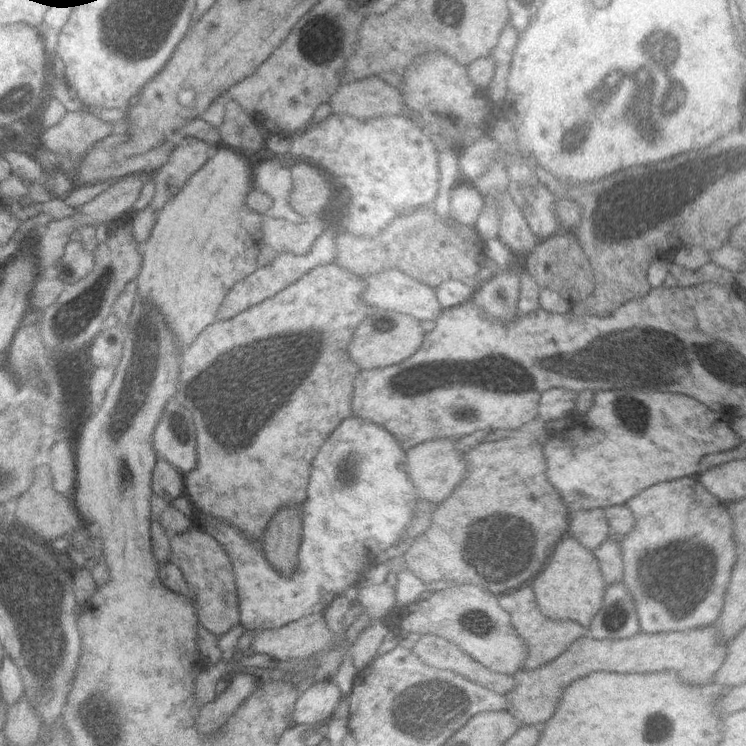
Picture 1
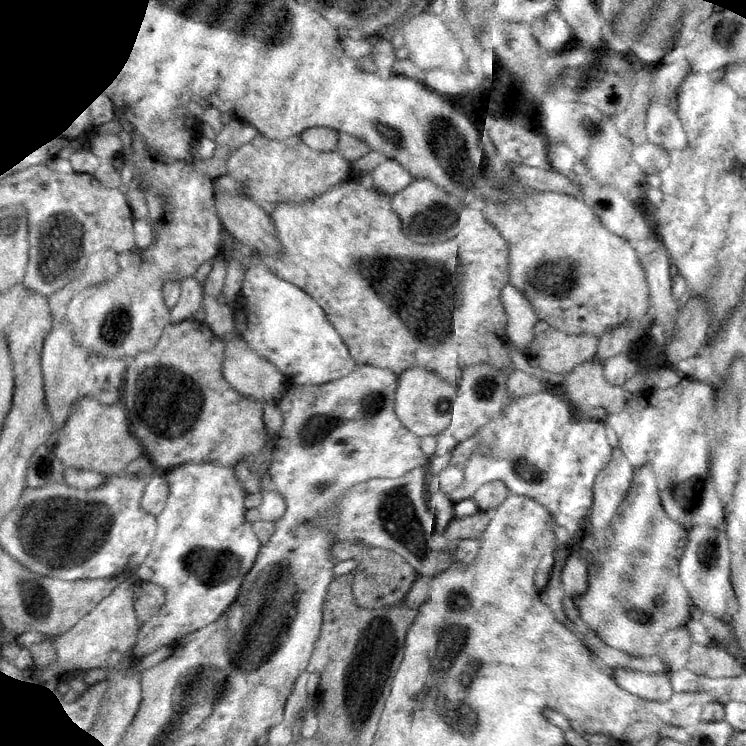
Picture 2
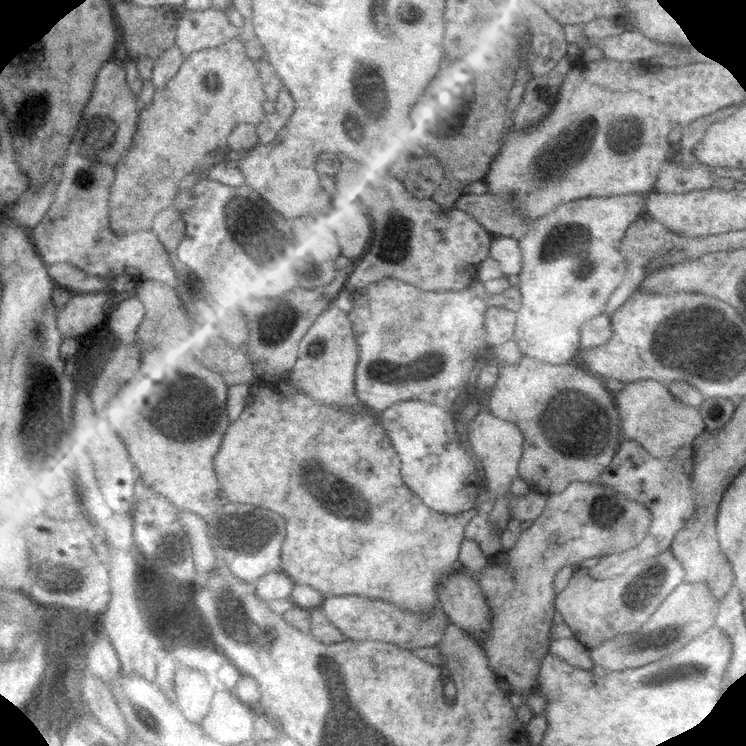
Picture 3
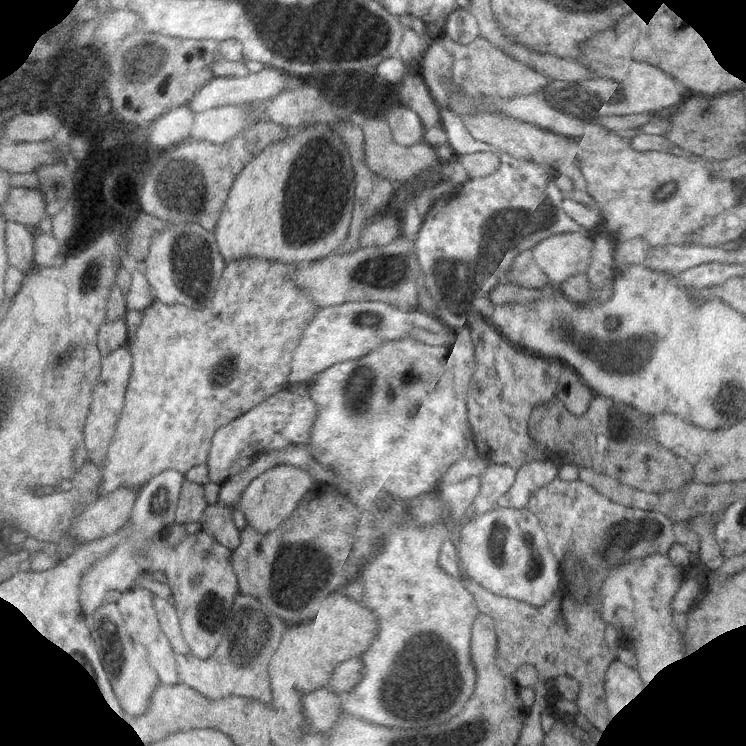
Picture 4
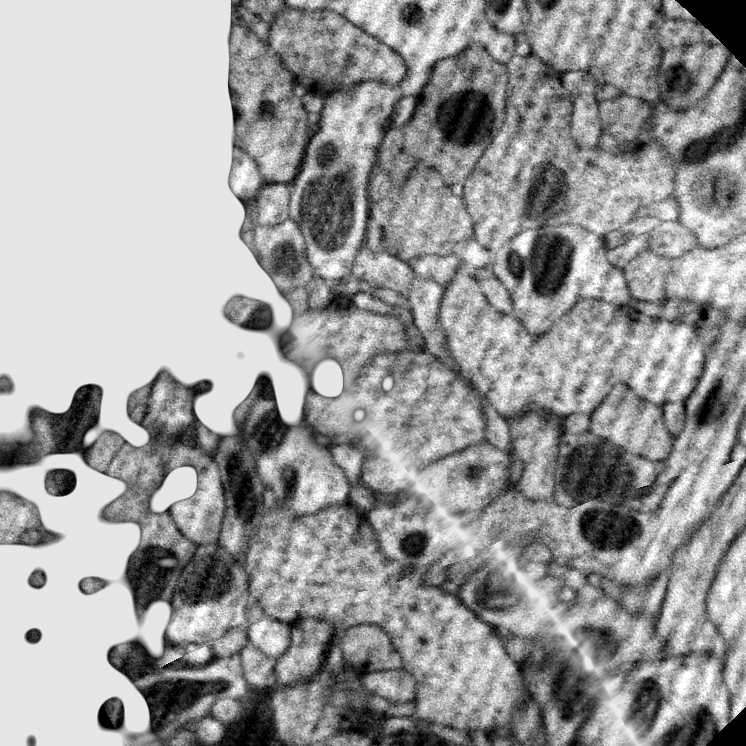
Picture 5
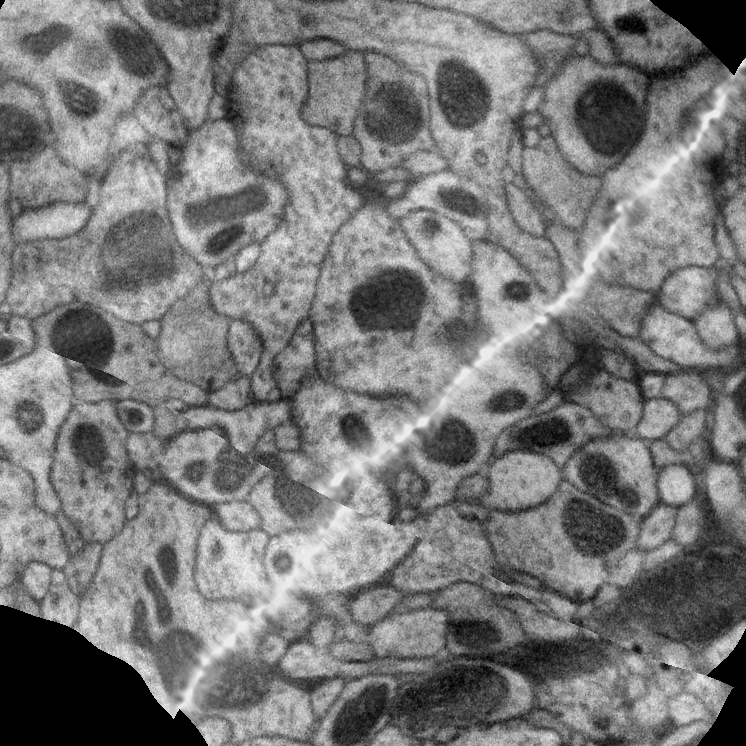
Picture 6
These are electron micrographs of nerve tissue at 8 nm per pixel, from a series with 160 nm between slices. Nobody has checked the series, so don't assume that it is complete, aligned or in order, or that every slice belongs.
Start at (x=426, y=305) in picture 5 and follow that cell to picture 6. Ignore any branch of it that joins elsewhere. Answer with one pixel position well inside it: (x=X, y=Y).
(x=244, y=346)

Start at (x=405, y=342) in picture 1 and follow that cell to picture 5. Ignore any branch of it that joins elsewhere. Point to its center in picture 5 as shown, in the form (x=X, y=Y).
(x=306, y=478)

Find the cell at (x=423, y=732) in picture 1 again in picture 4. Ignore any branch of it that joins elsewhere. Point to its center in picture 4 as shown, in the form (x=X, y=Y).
(x=137, y=608)

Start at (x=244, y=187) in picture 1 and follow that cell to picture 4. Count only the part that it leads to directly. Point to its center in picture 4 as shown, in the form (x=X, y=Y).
(x=304, y=198)

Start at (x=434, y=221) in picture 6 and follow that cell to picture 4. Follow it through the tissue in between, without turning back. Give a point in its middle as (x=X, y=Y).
(x=269, y=499)

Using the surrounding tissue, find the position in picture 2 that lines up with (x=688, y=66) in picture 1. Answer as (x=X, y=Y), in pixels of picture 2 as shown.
(x=431, y=733)

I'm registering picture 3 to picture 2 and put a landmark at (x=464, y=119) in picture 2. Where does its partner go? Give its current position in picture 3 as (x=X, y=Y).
(x=203, y=603)

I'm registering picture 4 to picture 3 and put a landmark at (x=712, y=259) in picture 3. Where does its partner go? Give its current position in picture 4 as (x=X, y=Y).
(x=520, y=686)

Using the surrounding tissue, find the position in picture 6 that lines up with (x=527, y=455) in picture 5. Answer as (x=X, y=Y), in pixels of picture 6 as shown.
(x=390, y=187)

